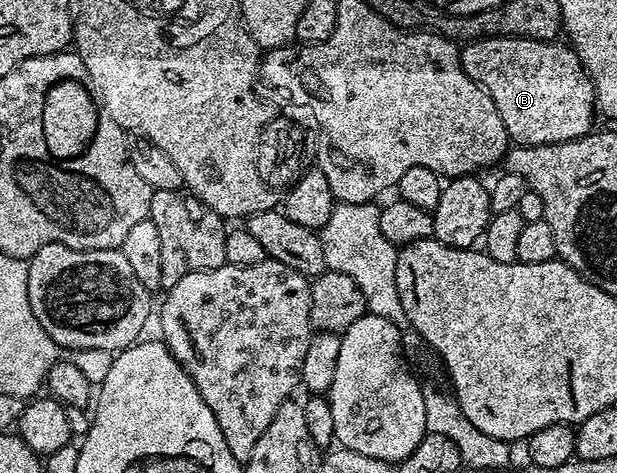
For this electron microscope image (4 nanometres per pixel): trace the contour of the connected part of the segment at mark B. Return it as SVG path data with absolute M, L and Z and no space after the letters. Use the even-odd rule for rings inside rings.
M487 35L477 38L469 43L461 46L460 52L462 55L462 70L478 84L483 91L486 92L492 99L492 103L496 103L496 111L500 111L500 119L504 119L504 127L509 135L511 142L515 146L520 145L555 145L561 141L571 141L577 137L584 137L591 132L590 125L596 118L596 100L594 96L594 81L587 73L586 68L582 66L582 61L579 59L577 52L569 44L563 43L558 45L557 40L552 41L537 41L531 37L499 37L497 35Z

